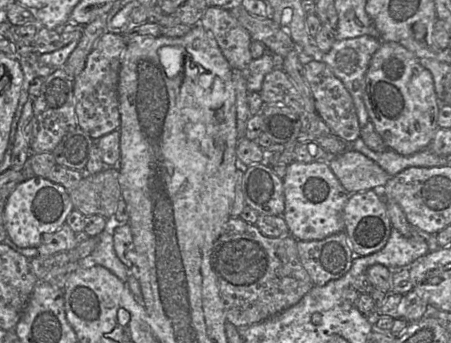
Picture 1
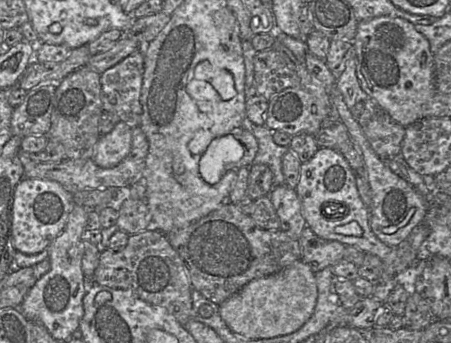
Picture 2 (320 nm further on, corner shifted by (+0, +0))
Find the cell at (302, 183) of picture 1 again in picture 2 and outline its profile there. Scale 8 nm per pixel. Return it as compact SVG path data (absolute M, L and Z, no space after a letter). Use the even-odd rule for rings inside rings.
M319 148L313 157L300 166L299 180L294 189L302 207L306 227L324 240L338 241L355 246L365 253L373 254L383 260L392 247L380 241L369 226L369 210L362 202L354 174L344 156L333 148ZM339 203L346 207L346 213L337 216L326 216L324 206Z

